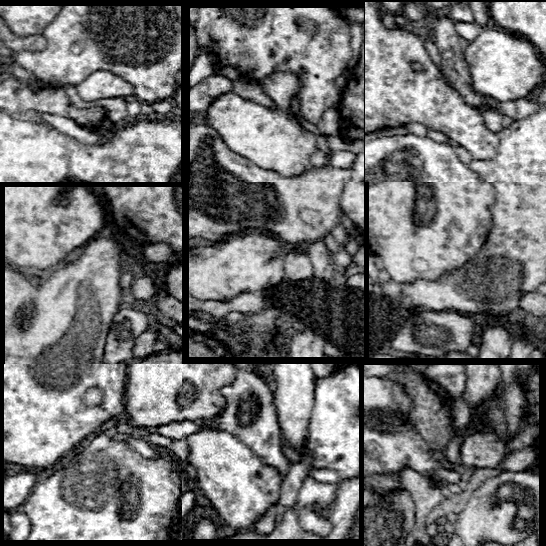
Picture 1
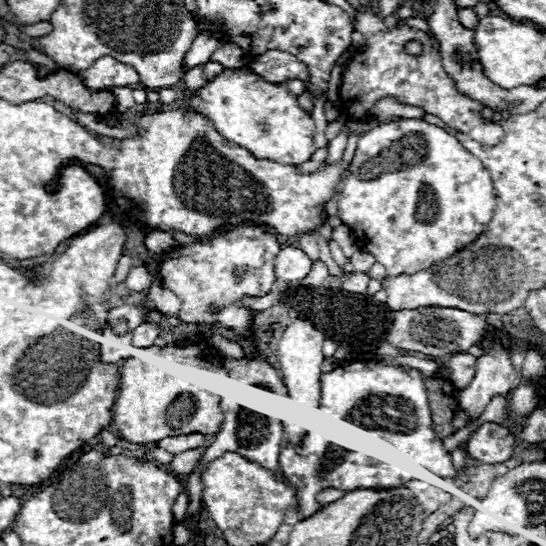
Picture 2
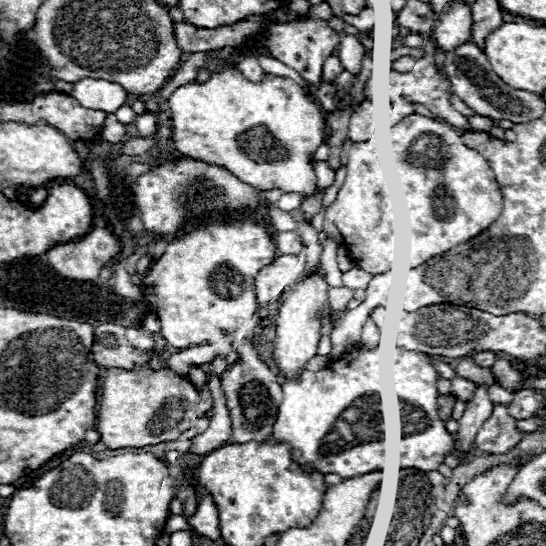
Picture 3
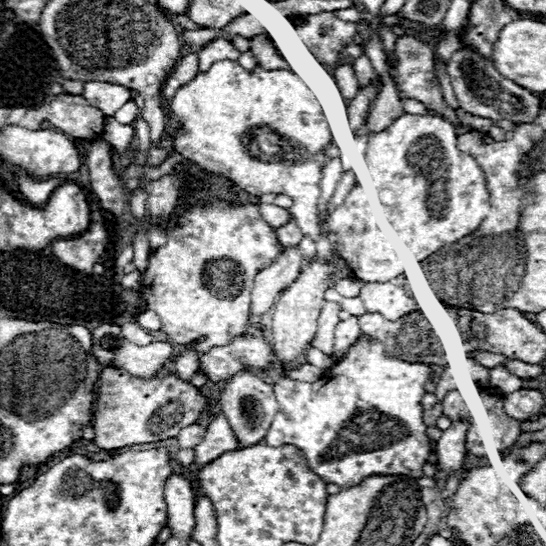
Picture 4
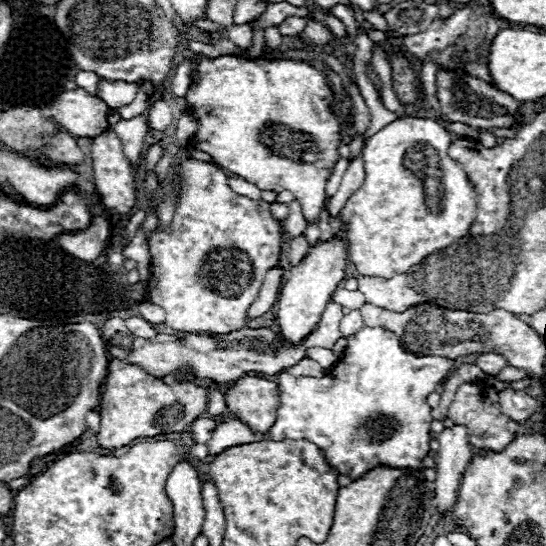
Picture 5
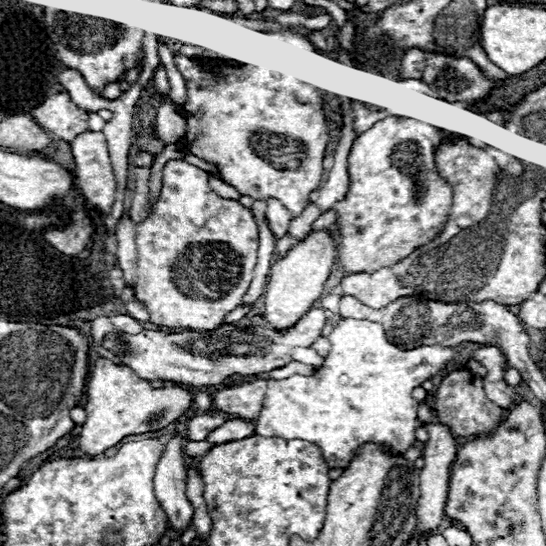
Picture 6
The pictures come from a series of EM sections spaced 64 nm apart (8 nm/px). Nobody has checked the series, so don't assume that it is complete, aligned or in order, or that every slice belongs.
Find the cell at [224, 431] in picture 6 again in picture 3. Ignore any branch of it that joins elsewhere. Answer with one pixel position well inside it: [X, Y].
[219, 432]

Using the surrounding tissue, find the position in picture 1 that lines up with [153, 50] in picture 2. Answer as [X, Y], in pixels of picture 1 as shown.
[146, 65]

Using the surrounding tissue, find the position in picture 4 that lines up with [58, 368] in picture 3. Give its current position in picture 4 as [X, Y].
[58, 369]

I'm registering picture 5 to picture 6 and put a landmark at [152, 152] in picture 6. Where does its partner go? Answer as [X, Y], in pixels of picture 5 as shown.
[169, 151]

